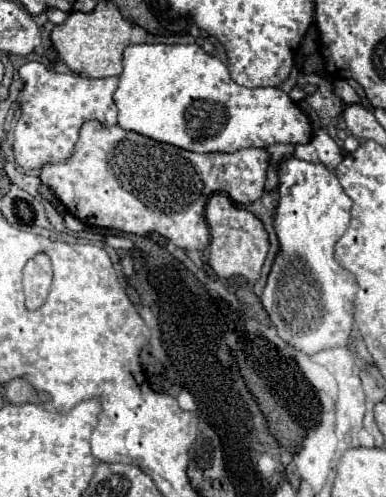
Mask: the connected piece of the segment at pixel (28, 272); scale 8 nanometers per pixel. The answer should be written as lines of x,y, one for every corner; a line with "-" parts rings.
37,253
27,261
23,269
23,289
25,289
25,305
27,309
39,309
51,289
53,269
51,261
45,253

